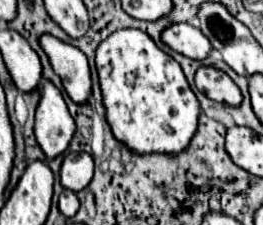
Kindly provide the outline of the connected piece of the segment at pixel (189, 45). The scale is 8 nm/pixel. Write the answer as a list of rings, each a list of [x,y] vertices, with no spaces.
[[[185,22],[167,26],[161,32],[161,40],[171,50],[175,50],[187,58],[193,58],[193,60],[203,60],[211,50],[211,44],[205,38],[205,34],[199,28],[185,24]]]

